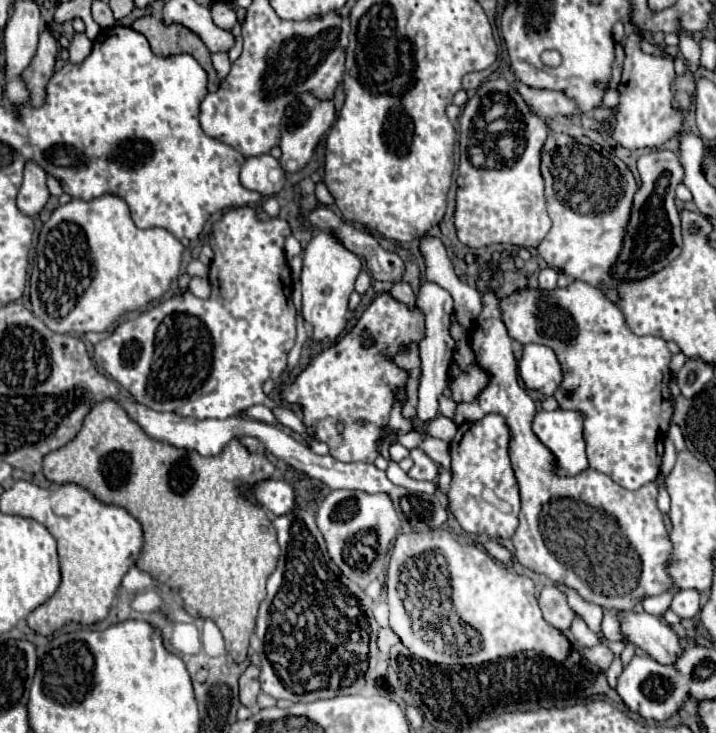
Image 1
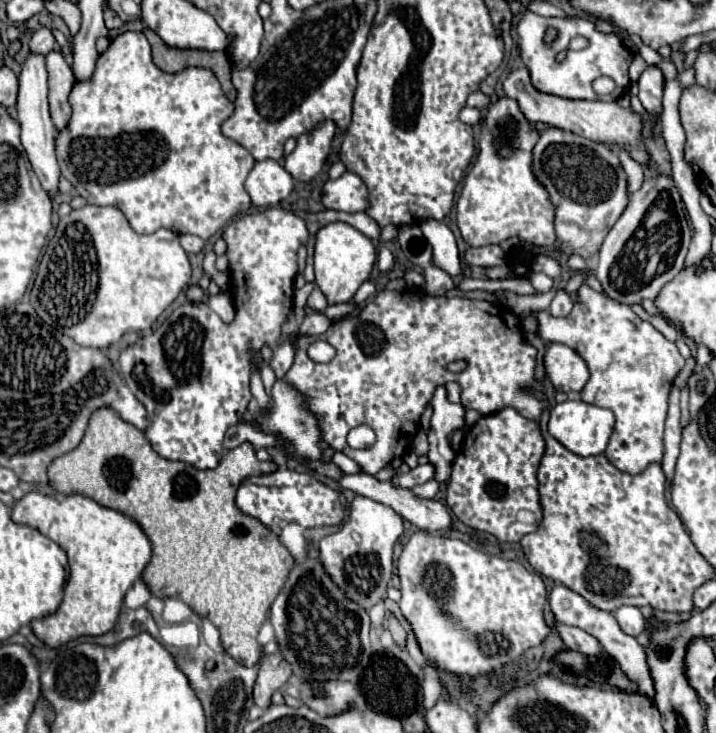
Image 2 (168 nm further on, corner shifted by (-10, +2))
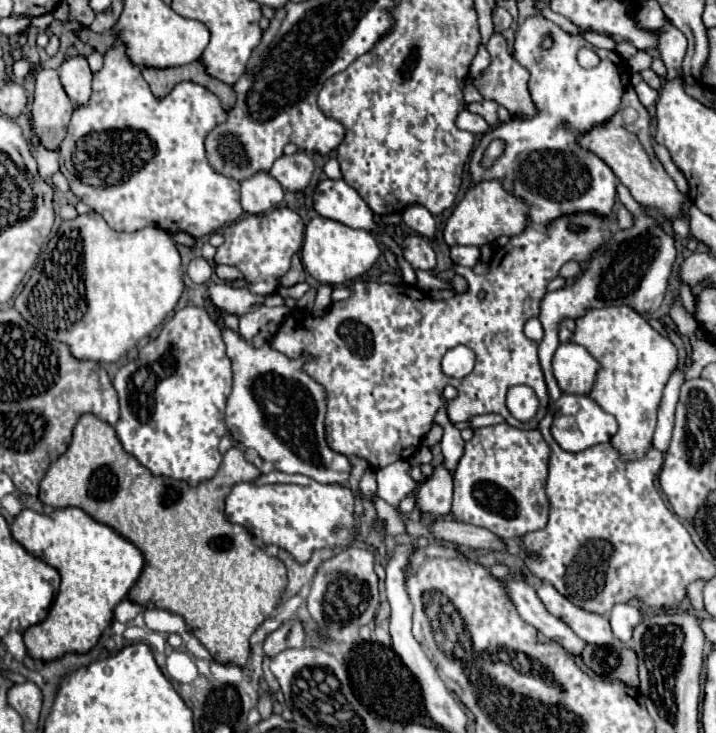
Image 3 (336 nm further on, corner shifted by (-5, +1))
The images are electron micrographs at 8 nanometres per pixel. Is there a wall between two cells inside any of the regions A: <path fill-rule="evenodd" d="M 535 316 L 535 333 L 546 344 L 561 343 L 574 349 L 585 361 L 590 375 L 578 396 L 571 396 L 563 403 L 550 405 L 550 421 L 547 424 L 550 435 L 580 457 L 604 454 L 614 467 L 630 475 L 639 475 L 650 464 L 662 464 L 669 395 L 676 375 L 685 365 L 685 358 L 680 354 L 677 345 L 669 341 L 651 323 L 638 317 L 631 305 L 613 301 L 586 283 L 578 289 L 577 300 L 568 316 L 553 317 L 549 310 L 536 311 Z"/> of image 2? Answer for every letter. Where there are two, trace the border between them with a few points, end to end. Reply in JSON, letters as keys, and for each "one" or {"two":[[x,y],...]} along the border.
{"A":{"two":[[576,396],[586,402],[608,408],[613,413],[614,424],[604,453]]}}

